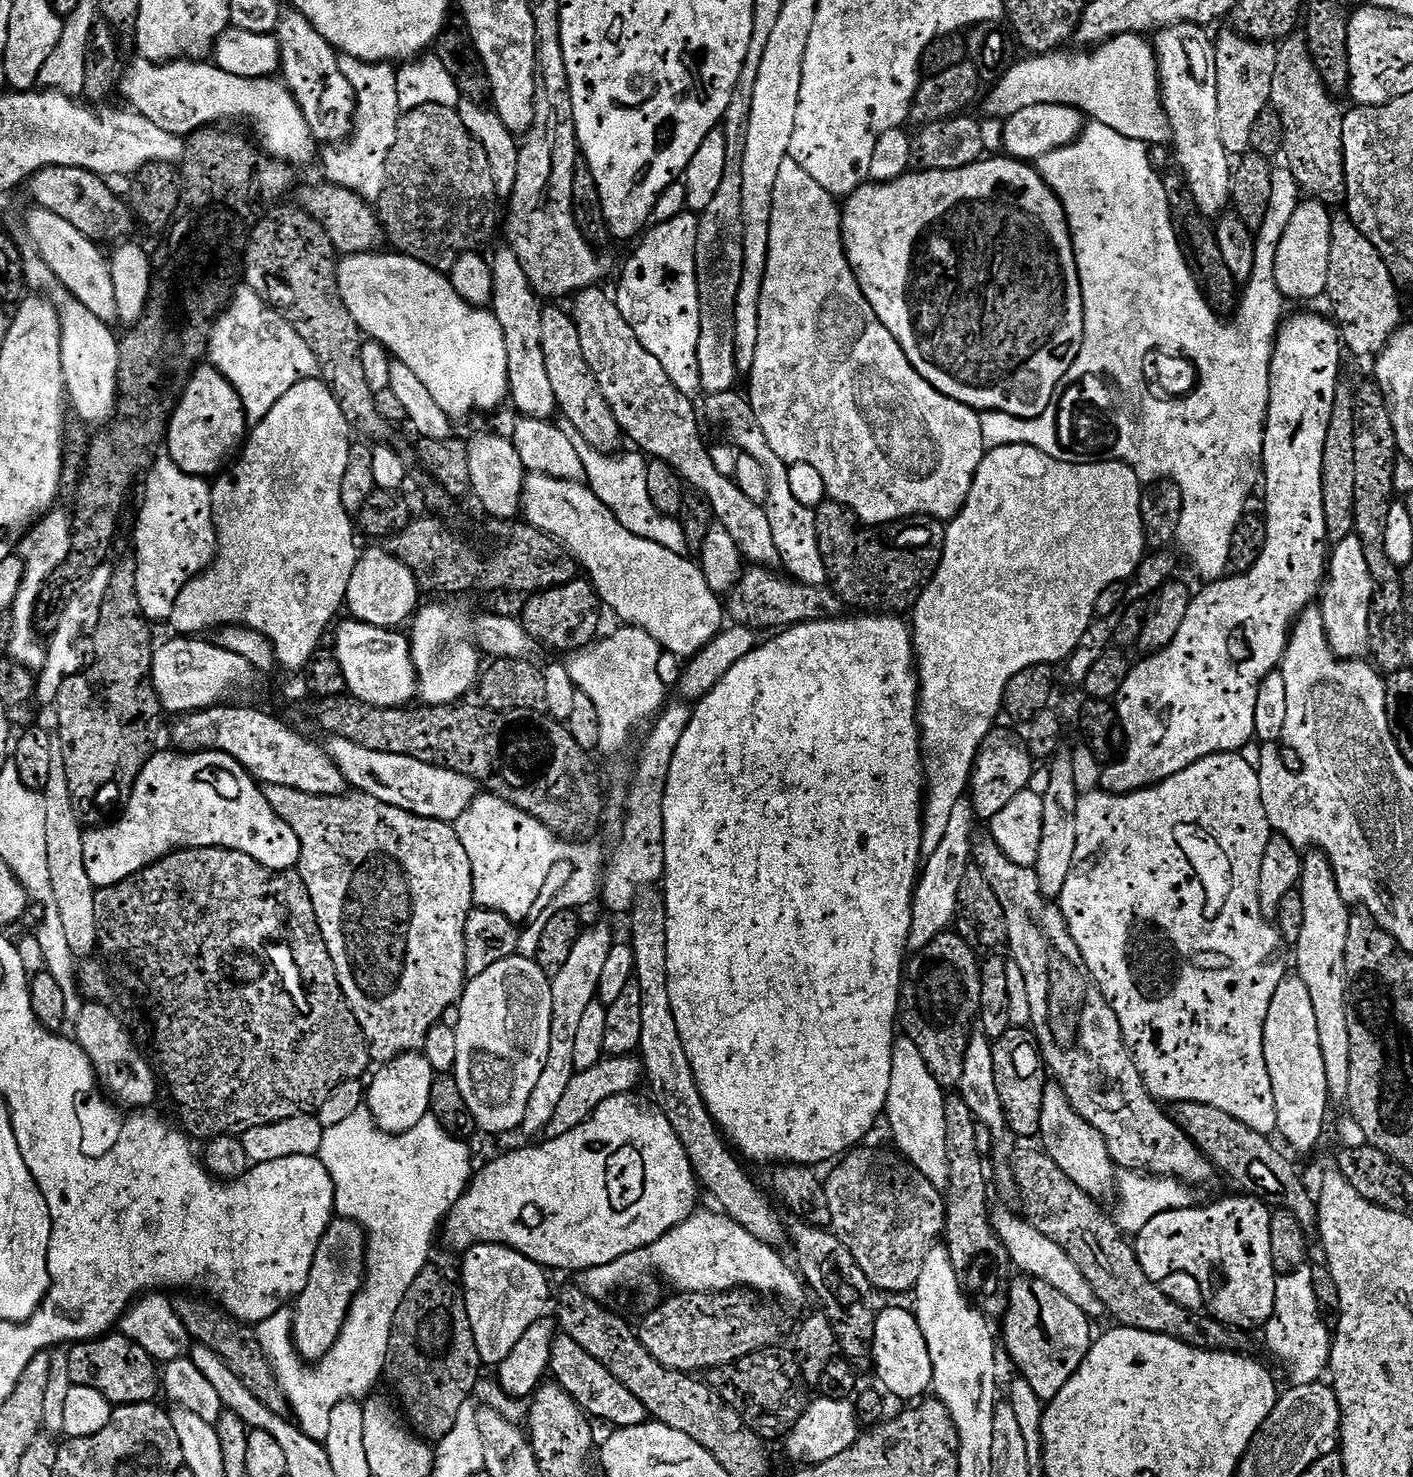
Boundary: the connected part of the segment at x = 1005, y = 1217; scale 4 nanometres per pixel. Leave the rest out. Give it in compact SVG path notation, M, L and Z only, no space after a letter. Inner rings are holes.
M1004 1208L998 1209L997 1212L995 1209L991 1213L991 1218L1002 1246L1006 1246L1013 1265L1019 1271L1021 1268L1024 1271L1021 1273L1025 1277L1041 1280L1050 1286L1054 1286L1054 1290L1058 1290L1058 1294L1066 1294L1066 1298L1070 1298L1070 1302L1074 1302L1074 1306L1078 1306L1078 1310L1082 1310L1090 1318L1105 1315L1106 1311L1098 1298L1098 1294L1094 1294L1094 1290L1090 1286L1090 1282L1086 1282L1082 1270L1078 1270L1078 1266L1074 1266L1070 1254L1066 1254L1066 1250L1062 1250L1062 1246L1058 1246L1058 1242L1050 1242L1050 1238L1046 1238L1046 1234L1038 1231L1021 1215L1015 1216L1014 1213L1007 1212Z

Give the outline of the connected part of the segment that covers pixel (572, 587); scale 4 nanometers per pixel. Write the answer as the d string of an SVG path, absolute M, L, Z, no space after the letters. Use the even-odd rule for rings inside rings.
M572 578L556 588L529 595L525 600L528 601L524 604L522 623L526 634L539 647L541 644L544 648L557 648L563 654L572 654L587 649L597 639L602 605L591 580Z

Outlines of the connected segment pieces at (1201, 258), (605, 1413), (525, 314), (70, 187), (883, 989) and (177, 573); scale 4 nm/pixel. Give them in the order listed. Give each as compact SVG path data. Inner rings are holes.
M1178 170L1164 172L1162 179L1166 190L1166 202L1170 206L1172 228L1176 231L1178 246L1183 249L1184 257L1188 260L1188 269L1196 276L1196 283L1200 285L1208 303L1217 313L1233 311L1236 306L1238 281L1230 274L1230 266L1226 266L1226 258L1222 258L1222 250L1218 250L1216 230L1213 221L1204 215L1198 202L1194 202L1194 194L1190 194L1190 186L1186 178Z
M557 1335L550 1354L550 1376L593 1421L605 1420L612 1424L613 1429L633 1428L649 1423L646 1406L642 1406L642 1402L638 1402L638 1398L634 1398L634 1394L630 1394L630 1390L626 1390L626 1386L622 1386L622 1382L618 1382L618 1378L614 1378L606 1366L602 1366L602 1362L598 1362L598 1358L586 1354L586 1350L582 1350L574 1338Z
M504 250L497 260L491 261L492 266L492 303L491 311L496 313L502 326L502 334L506 340L506 366L508 367L508 386L510 389L510 404L520 411L521 417L530 420L551 421L557 415L558 409L554 398L554 389L550 387L550 378L546 375L546 356L542 354L542 304L532 291L526 274L518 262L518 258L510 250Z
M54 166L43 168L33 174L27 181L26 188L32 191L35 207L50 210L50 214L58 214L70 226L82 230L92 240L123 241L132 232L134 213L127 203L124 204L112 193L107 179L85 168L71 168L70 166Z
M848 614L848 615L846 615L846 616L844 616L844 618L843 618L843 619L839 619L839 620L830 620L830 621L810 621L810 622L808 622L808 623L801 623L801 624L794 624L794 625L792 625L792 627L785 627L785 628L784 628L784 629L783 629L783 631L781 631L781 632L780 632L780 633L779 633L779 634L776 634L776 635L778 635L778 636L776 636L776 637L774 637L774 638L773 638L773 640L772 640L772 641L770 641L770 642L769 642L769 644L764 644L764 643L761 643L761 644L760 644L760 645L759 645L759 646L758 646L758 647L756 647L756 649L754 649L754 650L753 650L753 651L752 651L752 652L751 652L751 653L750 653L750 654L746 654L746 658L742 658L742 662L738 662L738 663L737 663L737 664L735 664L735 665L734 665L734 666L730 666L730 670L729 670L729 671L728 671L728 672L727 672L727 674L726 674L726 675L724 675L724 677L723 677L723 678L721 678L721 680L720 680L720 681L718 681L718 682L717 682L717 683L716 683L716 685L715 685L715 686L714 686L714 690L710 690L710 694L706 694L706 695L705 695L705 696L703 696L703 697L702 697L702 699L701 699L701 700L700 700L700 701L698 701L698 703L697 703L697 704L696 704L696 705L695 705L695 708L694 708L694 711L693 711L693 713L692 713L692 721L691 721L691 722L690 722L690 723L689 723L689 724L688 724L688 725L687 725L687 726L686 726L686 734L682 734L682 742L678 742L678 750L674 750L674 762L670 762L670 774L669 774L669 775L668 775L668 781L667 781L667 782L666 782L666 790L665 790L665 791L664 791L664 862L663 862L663 865L662 865L662 876L663 876L663 880L662 880L662 885L663 885L663 884L664 884L664 888L663 888L663 887L662 887L662 895L663 895L663 898L664 898L664 905L665 905L665 906L666 906L666 958L667 958L667 959L668 959L668 961L669 961L669 962L670 962L670 965L669 965L669 966L668 966L668 967L667 967L667 968L666 968L666 974L667 974L667 975L668 975L668 976L669 976L669 977L670 977L670 983L671 983L671 986L672 986L672 1009L673 1009L673 1010L674 1010L674 1022L678 1022L678 1034L682 1034L682 1046L686 1046L686 1058L690 1058L690 1066L691 1066L691 1067L692 1067L692 1069L693 1069L693 1070L694 1070L694 1078L695 1078L695 1079L696 1079L696 1081L697 1081L697 1082L698 1082L698 1090L699 1090L699 1091L700 1091L700 1093L701 1093L701 1094L702 1094L702 1098L703 1098L703 1099L704 1099L704 1101L705 1101L705 1102L706 1102L706 1106L707 1106L707 1107L708 1107L708 1112L709 1112L709 1114L711 1114L711 1116L713 1116L713 1117L714 1117L714 1118L715 1118L715 1119L716 1119L716 1125L717 1125L717 1126L718 1126L718 1127L719 1127L719 1128L720 1128L720 1131L721 1131L721 1132L723 1132L723 1133L724 1133L724 1135L725 1135L725 1137L727 1137L727 1139L728 1139L728 1140L729 1140L729 1141L730 1141L730 1144L731 1144L731 1147L732 1147L732 1148L733 1148L733 1149L735 1149L735 1151L736 1151L736 1152L737 1152L737 1153L739 1153L739 1155L740 1155L740 1156L741 1156L741 1157L743 1157L743 1159L744 1159L744 1160L745 1160L745 1161L748 1161L748 1160L753 1160L753 1162L754 1162L754 1163L756 1163L756 1164L768 1164L768 1165L767 1165L767 1166L779 1166L779 1165L781 1165L781 1164L783 1164L783 1163L785 1163L785 1162L791 1162L791 1163L794 1163L794 1164L806 1164L806 1165L809 1165L809 1166L820 1166L820 1163L822 1163L822 1162L823 1162L823 1160L832 1160L832 1159L833 1159L833 1160L832 1160L832 1161L835 1161L835 1160L836 1160L836 1159L837 1159L837 1158L840 1158L840 1157L843 1157L843 1156L844 1156L844 1155L845 1155L845 1154L847 1154L847 1153L849 1153L849 1152L851 1152L851 1151L853 1151L853 1149L855 1149L855 1148L856 1148L856 1147L857 1147L857 1145L859 1145L859 1144L860 1144L860 1143L861 1143L861 1141L863 1141L863 1140L860 1140L860 1139L862 1139L862 1138L863 1138L863 1136L864 1136L864 1135L866 1135L866 1134L867 1134L867 1132L868 1132L868 1131L870 1131L870 1130L871 1130L871 1128L872 1128L872 1127L874 1127L874 1126L875 1126L875 1124L876 1124L876 1119L878 1119L878 1118L879 1118L879 1116L880 1116L880 1119L881 1119L881 1116L882 1116L882 1113L883 1113L883 1112L884 1112L884 1111L885 1111L885 1109L887 1109L887 1106L888 1106L888 1091L889 1091L889 1090L890 1090L890 1074L891 1074L891 1073L892 1073L892 1046L893 1046L893 1044L895 1044L895 1043L896 1043L896 1041L897 1041L897 1039L898 1039L898 1013L899 1013L899 1011L900 1011L900 989L901 989L901 987L902 987L902 985L903 985L903 983L904 983L904 981L905 981L905 979L906 979L906 957L907 957L907 956L908 956L908 955L909 955L909 952L910 952L910 949L909 949L909 947L908 947L908 939L909 939L909 938L910 938L910 918L911 918L911 917L912 917L912 896L913 896L913 895L915 895L915 893L916 893L916 881L917 881L917 879L918 879L918 877L919 877L919 875L920 875L920 873L921 873L921 871L922 871L922 857L921 857L921 854L920 854L920 851L921 851L921 850L922 850L922 826L923 826L923 825L924 825L924 797L925 797L925 795L926 795L926 785L925 785L925 782L924 782L924 754L923 754L923 751L922 751L922 749L921 749L921 747L920 747L920 722L919 722L919 719L918 719L918 701L919 701L919 698L920 698L920 678L919 678L919 675L918 675L918 669L917 669L917 666L916 666L916 645L915 645L915 643L914 643L914 632L913 632L913 629L912 629L912 628L911 628L911 627L909 627L909 625L908 625L908 628L907 628L907 626L906 626L906 625L904 625L904 624L903 624L903 622L902 622L902 621L900 621L900 620L903 620L903 619L901 619L901 617L900 617L900 616L899 616L899 615L896 615L896 614Z
M157 459L147 473L144 505L136 524L138 602L149 621L171 621L178 594L216 559L216 527L212 521L212 489L207 479L183 472L173 460Z

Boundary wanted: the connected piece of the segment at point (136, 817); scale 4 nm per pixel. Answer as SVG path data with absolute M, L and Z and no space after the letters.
M179 750L167 751L157 751L146 762L136 784L127 793L124 813L117 824L108 824L93 832L85 831L82 858L86 862L86 874L90 874L90 882L97 890L114 886L148 865L155 864L157 860L189 848L238 850L262 866L273 868L275 872L286 872L299 865L298 834L294 834L294 830L290 830L290 826L286 826L286 822L274 814L270 802L266 802L261 785L234 757L227 756L225 752L207 750L187 754Z

